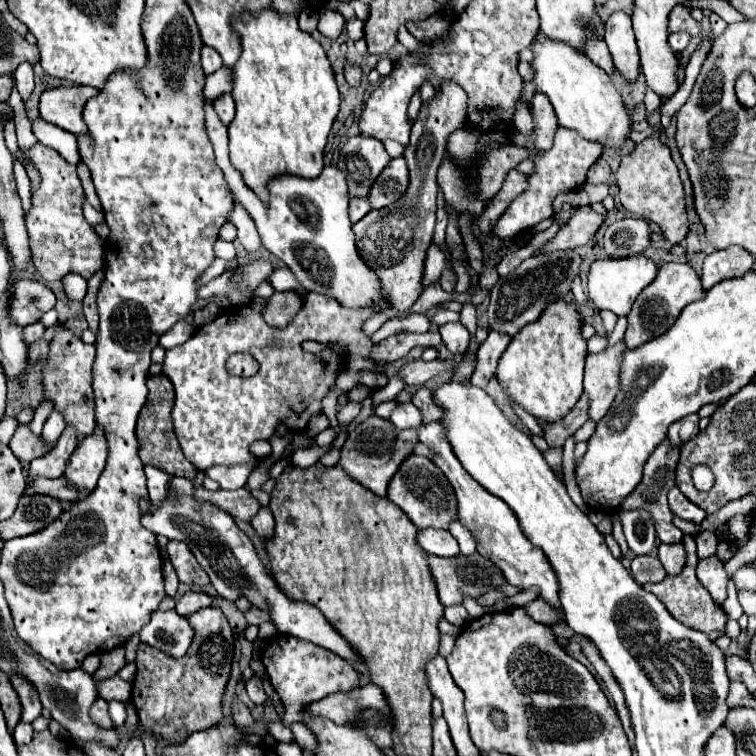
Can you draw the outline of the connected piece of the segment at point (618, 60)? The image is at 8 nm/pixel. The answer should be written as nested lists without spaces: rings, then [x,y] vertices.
[[[616,10],[606,22],[606,34],[604,40],[610,48],[612,60],[618,70],[622,70],[626,80],[636,80],[638,76],[638,46],[634,40],[632,20],[626,12]]]

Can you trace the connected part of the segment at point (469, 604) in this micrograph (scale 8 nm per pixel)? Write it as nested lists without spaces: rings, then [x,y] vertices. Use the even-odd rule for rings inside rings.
[[[465,597],[462,605],[467,610],[472,619],[480,618],[480,616],[484,615],[485,613],[484,608],[470,597]]]

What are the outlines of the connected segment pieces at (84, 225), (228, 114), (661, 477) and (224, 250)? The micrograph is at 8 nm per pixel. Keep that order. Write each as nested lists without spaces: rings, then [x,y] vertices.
[[[40,142],[28,152],[18,150],[18,160],[30,160],[42,176],[42,184],[32,192],[32,210],[26,214],[30,250],[36,270],[46,282],[60,280],[70,272],[76,272],[88,280],[104,266],[104,242],[82,216],[84,192],[76,166],[68,164],[56,150]]]
[[[230,94],[218,96],[218,98],[212,102],[212,106],[214,106],[216,114],[220,116],[220,120],[228,126],[228,124],[232,122],[232,118],[234,118],[234,100],[232,100],[232,96],[230,96]]]
[[[666,438],[656,450],[654,454],[648,458],[648,462],[644,464],[644,474],[642,474],[642,480],[640,484],[624,498],[624,502],[620,504],[622,510],[646,510],[650,512],[650,518],[654,520],[654,528],[656,528],[656,534],[662,542],[668,542],[668,544],[678,544],[682,540],[682,532],[672,524],[672,512],[668,508],[668,492],[676,486],[676,480],[674,480],[674,472],[676,472],[676,466],[678,466],[678,460],[680,460],[680,446],[672,446],[670,440]]]
[[[218,239],[214,245],[214,252],[217,258],[224,258],[225,260],[233,260],[236,256],[236,249],[233,242]]]

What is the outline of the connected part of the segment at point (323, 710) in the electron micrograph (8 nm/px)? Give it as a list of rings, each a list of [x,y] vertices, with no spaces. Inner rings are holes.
[[[368,684],[362,688],[354,688],[350,692],[334,692],[318,702],[312,702],[304,708],[306,716],[322,716],[332,720],[338,726],[354,726],[354,728],[362,728],[366,732],[366,736],[378,746],[378,748],[392,748],[390,744],[390,732],[392,732],[392,712],[390,708],[386,708],[386,700],[384,694],[380,692],[378,686]]]

